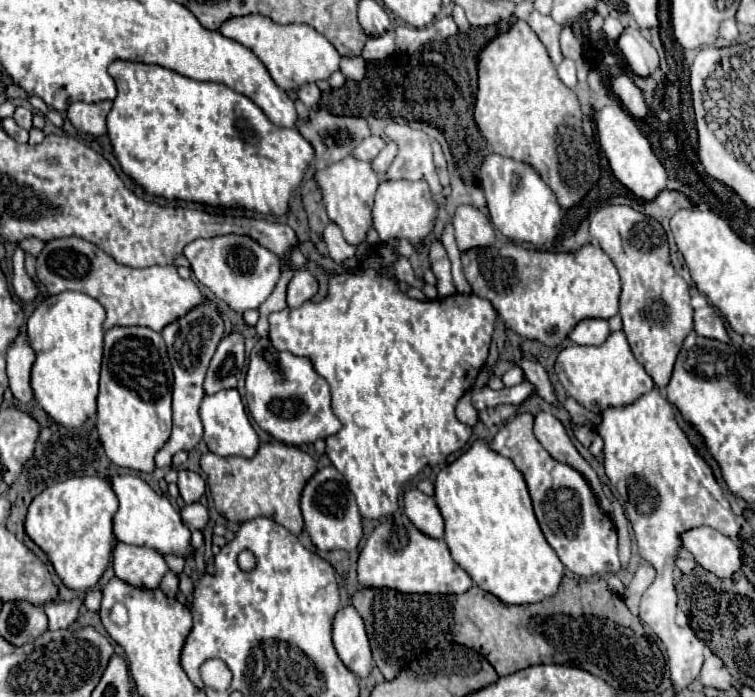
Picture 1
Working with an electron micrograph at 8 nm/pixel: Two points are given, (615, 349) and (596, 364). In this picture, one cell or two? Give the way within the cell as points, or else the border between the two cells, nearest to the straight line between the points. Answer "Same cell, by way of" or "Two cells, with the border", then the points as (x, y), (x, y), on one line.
Same cell, by way of (597, 361)

